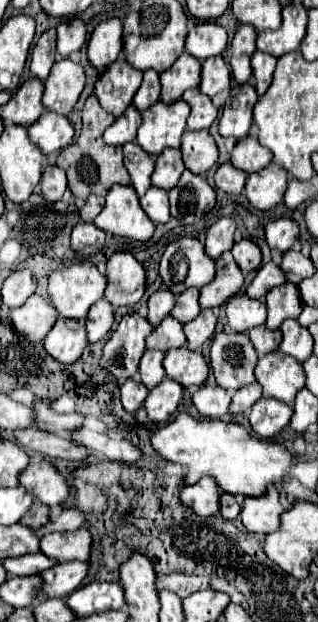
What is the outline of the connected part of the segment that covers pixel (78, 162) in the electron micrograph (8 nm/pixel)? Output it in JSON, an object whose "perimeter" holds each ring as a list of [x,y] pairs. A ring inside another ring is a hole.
{"perimeter":[[[91,95],[87,101],[85,101],[85,107],[83,107],[83,129],[81,129],[81,135],[61,151],[61,155],[57,157],[57,165],[65,169],[67,173],[67,181],[69,181],[69,189],[75,197],[79,199],[87,199],[89,193],[95,193],[95,195],[105,195],[111,185],[119,183],[119,185],[129,185],[129,173],[123,165],[123,151],[121,147],[111,147],[107,145],[101,135],[103,131],[115,121],[115,117],[111,117],[107,111],[101,109],[99,101],[95,95]],[[85,161],[89,161],[89,169],[85,167]]]}

